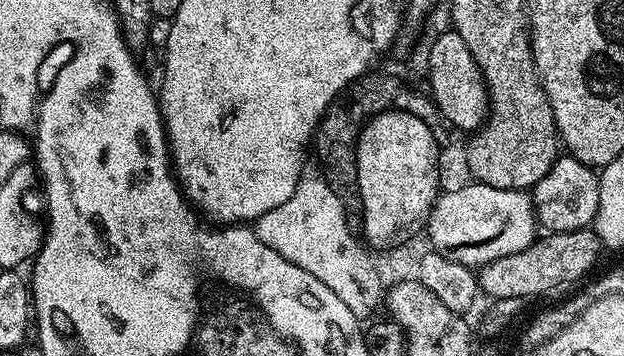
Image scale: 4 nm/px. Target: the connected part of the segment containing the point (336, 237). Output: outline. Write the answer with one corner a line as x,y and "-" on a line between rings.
306,166
299,177
299,185
295,185
295,193
291,193
283,205
255,220
255,230
263,245
275,249
275,253
287,257
291,265
299,265
299,269
323,281
358,321
368,320
380,301
382,304
382,272
373,264
370,248
358,236
358,240
353,236
354,228
349,225
344,207
332,193
320,166

